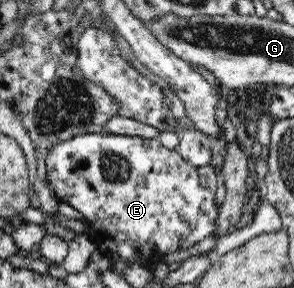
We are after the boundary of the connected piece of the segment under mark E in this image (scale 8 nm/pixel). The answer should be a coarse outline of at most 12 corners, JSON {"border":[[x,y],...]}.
{"border":[[75,136],[44,179],[109,260],[215,234],[219,185],[159,139]]}

